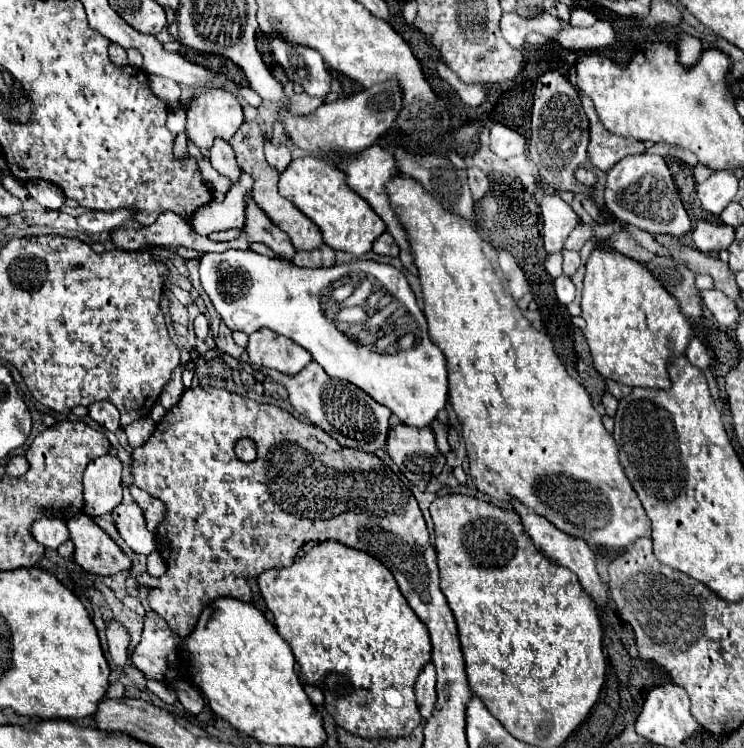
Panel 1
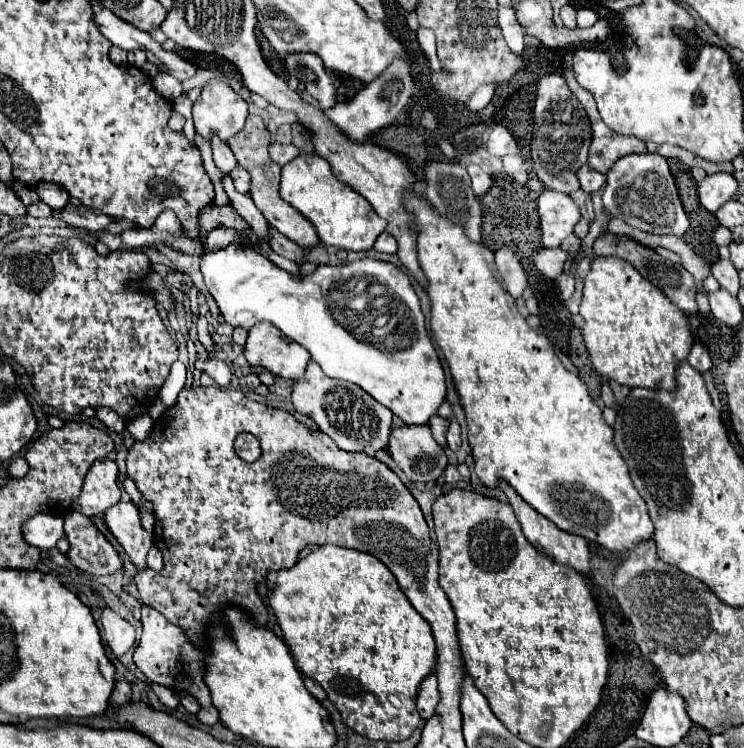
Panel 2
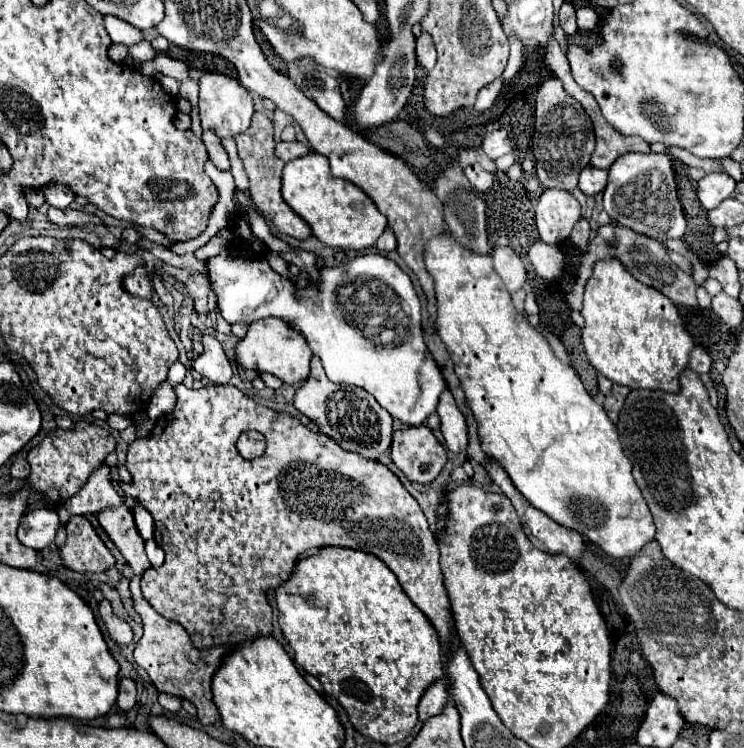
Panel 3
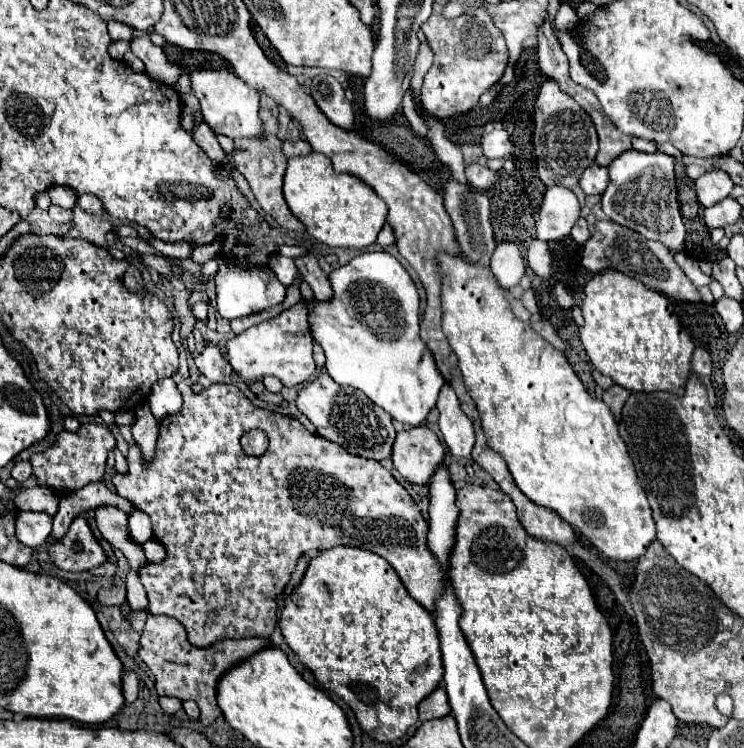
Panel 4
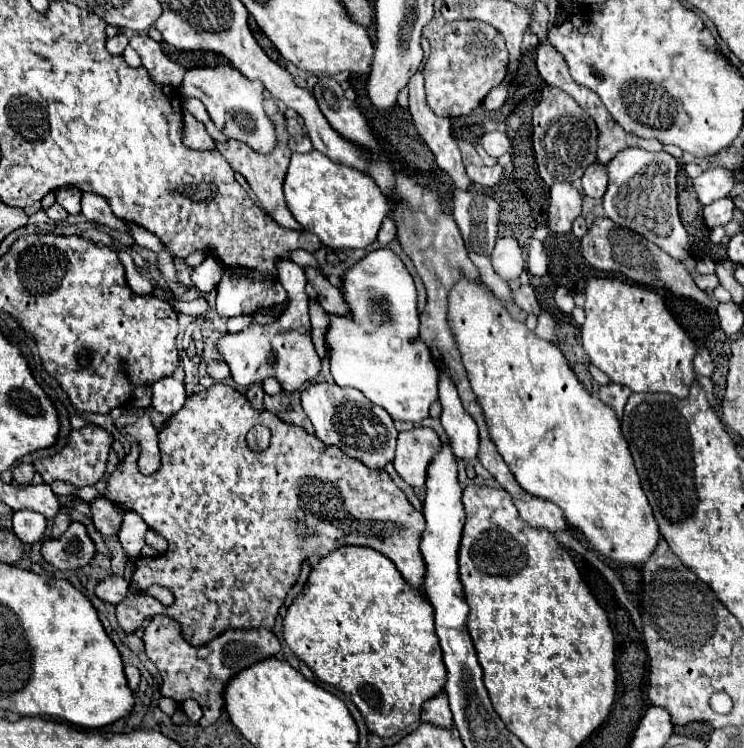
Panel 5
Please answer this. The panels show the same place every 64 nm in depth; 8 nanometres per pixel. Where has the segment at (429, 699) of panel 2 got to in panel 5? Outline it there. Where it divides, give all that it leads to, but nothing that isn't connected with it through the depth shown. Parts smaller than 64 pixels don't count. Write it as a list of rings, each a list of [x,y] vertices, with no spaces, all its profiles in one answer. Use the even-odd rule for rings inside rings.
[[[440,692],[438,696],[426,700],[422,706],[422,722],[432,722],[442,728],[452,728],[452,712],[448,708],[448,696]]]

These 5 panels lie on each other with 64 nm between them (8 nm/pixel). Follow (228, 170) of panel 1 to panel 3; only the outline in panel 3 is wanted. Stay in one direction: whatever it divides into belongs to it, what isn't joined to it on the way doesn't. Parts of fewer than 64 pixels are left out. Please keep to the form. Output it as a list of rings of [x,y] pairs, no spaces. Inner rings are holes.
[[[206,130],[206,132],[202,134],[202,140],[204,140],[204,146],[206,146],[206,150],[208,150],[208,156],[210,156],[210,160],[216,164],[216,168],[220,168],[220,170],[230,170],[230,158],[228,158],[228,152],[224,150],[220,138],[218,138],[214,132]]]

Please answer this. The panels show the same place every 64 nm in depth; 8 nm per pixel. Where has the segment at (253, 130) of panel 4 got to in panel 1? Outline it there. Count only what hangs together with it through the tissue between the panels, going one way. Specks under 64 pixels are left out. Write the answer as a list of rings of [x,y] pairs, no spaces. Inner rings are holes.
[[[214,88],[192,100],[188,108],[186,136],[200,150],[208,150],[216,138],[230,140],[242,122],[244,116],[238,98],[228,90]]]

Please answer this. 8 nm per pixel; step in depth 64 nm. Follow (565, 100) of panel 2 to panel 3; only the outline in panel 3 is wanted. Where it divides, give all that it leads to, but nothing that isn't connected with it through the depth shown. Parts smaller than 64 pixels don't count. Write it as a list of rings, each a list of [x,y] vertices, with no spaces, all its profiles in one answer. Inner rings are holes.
[[[558,78],[542,82],[536,94],[534,138],[532,150],[536,158],[536,174],[544,188],[562,188],[572,192],[578,186],[578,174],[588,166],[594,152],[594,130],[584,108],[564,90]]]

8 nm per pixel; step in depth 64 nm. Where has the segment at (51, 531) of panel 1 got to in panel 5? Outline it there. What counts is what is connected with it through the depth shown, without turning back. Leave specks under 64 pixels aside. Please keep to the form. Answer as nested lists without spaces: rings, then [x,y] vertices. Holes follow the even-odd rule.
[[[32,510],[14,512],[12,530],[24,544],[40,542],[44,538],[46,528],[48,528],[48,522],[40,512],[32,512]]]

